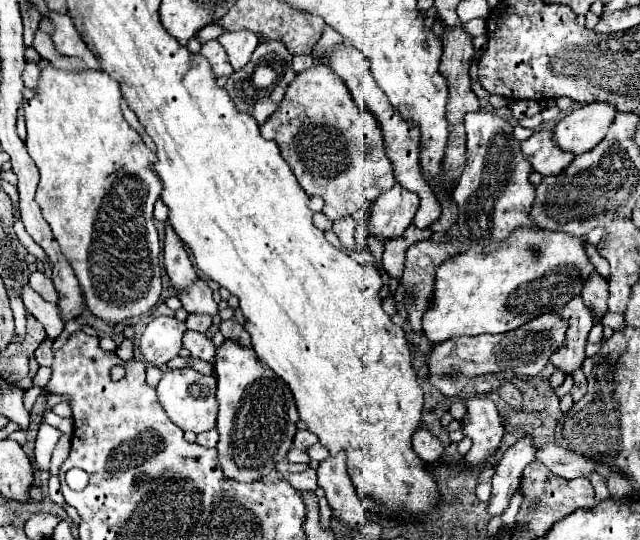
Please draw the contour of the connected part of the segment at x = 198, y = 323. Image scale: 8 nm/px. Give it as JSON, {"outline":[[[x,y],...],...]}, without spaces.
{"outline":[[[188,315],[186,325],[188,325],[188,329],[194,329],[194,331],[200,331],[200,333],[206,333],[206,331],[208,331],[208,327],[212,325],[212,319],[210,319],[210,317],[196,317],[196,315]]]}

